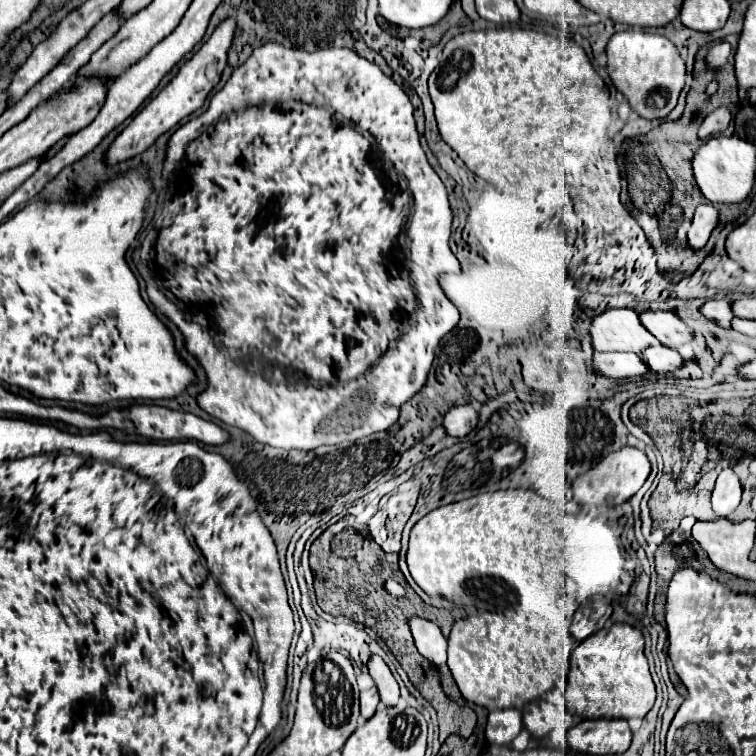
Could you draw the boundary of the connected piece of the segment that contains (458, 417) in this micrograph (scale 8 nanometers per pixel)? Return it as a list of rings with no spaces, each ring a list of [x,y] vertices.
[[[460,405],[460,407],[452,407],[444,415],[442,427],[450,437],[464,437],[476,427],[476,421],[478,421],[478,413],[470,405]]]

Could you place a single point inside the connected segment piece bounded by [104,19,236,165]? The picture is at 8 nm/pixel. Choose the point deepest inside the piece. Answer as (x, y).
(196, 78)

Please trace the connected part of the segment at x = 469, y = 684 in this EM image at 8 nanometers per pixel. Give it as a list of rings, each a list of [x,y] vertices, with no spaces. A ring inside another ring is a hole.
[[[484,613],[454,623],[452,633],[448,637],[448,669],[466,701],[486,709],[520,709],[526,703],[540,697],[542,693],[550,691],[558,681],[566,677],[572,649],[574,639],[570,635],[570,617],[550,619],[528,613]]]

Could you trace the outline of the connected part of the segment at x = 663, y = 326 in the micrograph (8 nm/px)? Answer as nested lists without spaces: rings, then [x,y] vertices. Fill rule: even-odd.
[[[644,311],[640,313],[640,321],[660,343],[664,343],[664,347],[676,349],[692,341],[692,333],[686,323],[670,311]]]

